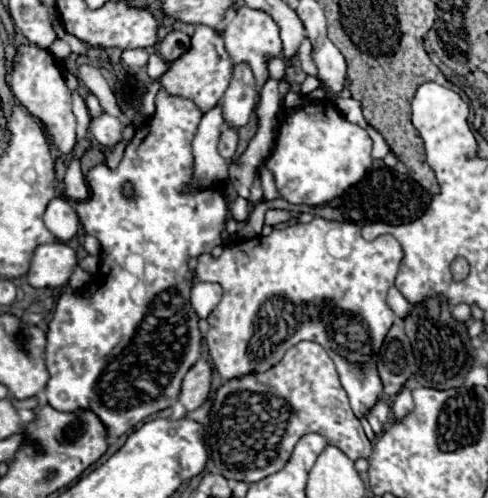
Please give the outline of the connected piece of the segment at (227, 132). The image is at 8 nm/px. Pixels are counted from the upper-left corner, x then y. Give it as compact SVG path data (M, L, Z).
M223 128L221 138L219 138L219 154L227 162L231 162L231 158L235 156L235 150L237 150L237 132L231 128Z

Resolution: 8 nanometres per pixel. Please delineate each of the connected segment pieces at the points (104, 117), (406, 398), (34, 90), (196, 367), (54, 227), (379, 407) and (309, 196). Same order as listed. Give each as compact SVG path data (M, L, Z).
M101 112L97 118L93 118L89 130L93 138L103 146L115 146L121 140L121 124L107 112Z
M405 386L399 394L397 394L397 398L395 398L395 402L393 402L393 414L395 414L395 418L403 418L405 414L409 414L413 410L413 398L411 398L411 390Z
M23 44L17 48L19 52L19 62L11 70L11 90L17 96L17 100L33 114L37 116L47 134L51 136L53 144L59 148L61 154L71 154L77 144L77 134L75 134L75 116L71 112L71 94L65 86L65 78L51 56L49 50L43 50L33 44Z
M199 358L183 378L181 404L185 406L185 410L191 412L203 404L203 400L209 396L209 390L211 390L211 368L207 360Z
M53 198L45 210L43 222L61 242L69 242L79 230L79 218L67 198Z
M379 400L369 410L369 416L367 416L367 420L369 420L369 424L371 424L371 428L373 428L375 434L381 434L383 432L385 424L387 424L387 418L389 418L389 406L387 406L385 400Z
M307 100L307 102L315 102L315 104L305 104L301 108L295 108L295 112L285 114L281 128L279 128L279 136L275 142L275 148L271 152L271 156L265 160L265 168L273 174L279 196L285 198L291 204L307 204L307 206L317 206L323 202L333 200L335 196L343 194L349 186L353 186L355 182L359 182L363 178L363 174L369 170L373 158L371 158L371 138L369 134L349 122L331 100Z

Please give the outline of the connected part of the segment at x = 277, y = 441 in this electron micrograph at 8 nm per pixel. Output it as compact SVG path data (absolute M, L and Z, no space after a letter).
M299 342L267 372L231 378L219 386L209 412L209 458L227 480L259 482L279 472L297 440L309 432L325 436L351 460L371 454L371 442L349 406L333 360L317 342Z

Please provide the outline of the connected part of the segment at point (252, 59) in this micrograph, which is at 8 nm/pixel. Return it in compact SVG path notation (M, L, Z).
M241 6L241 10L237 10L237 14L229 20L227 30L225 30L225 50L235 64L245 62L251 66L255 80L257 80L257 96L263 88L263 84L269 80L269 62L277 56L281 56L281 38L279 38L279 28L277 22L267 14L261 12L257 8L249 8L249 6Z

